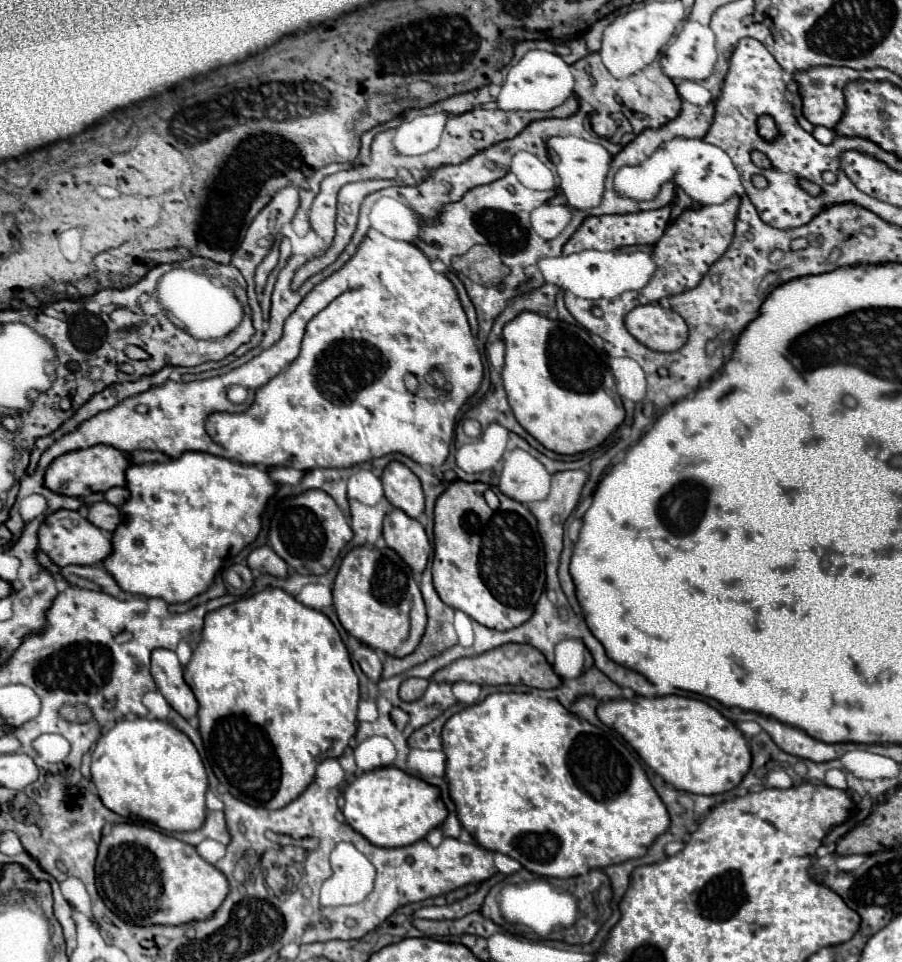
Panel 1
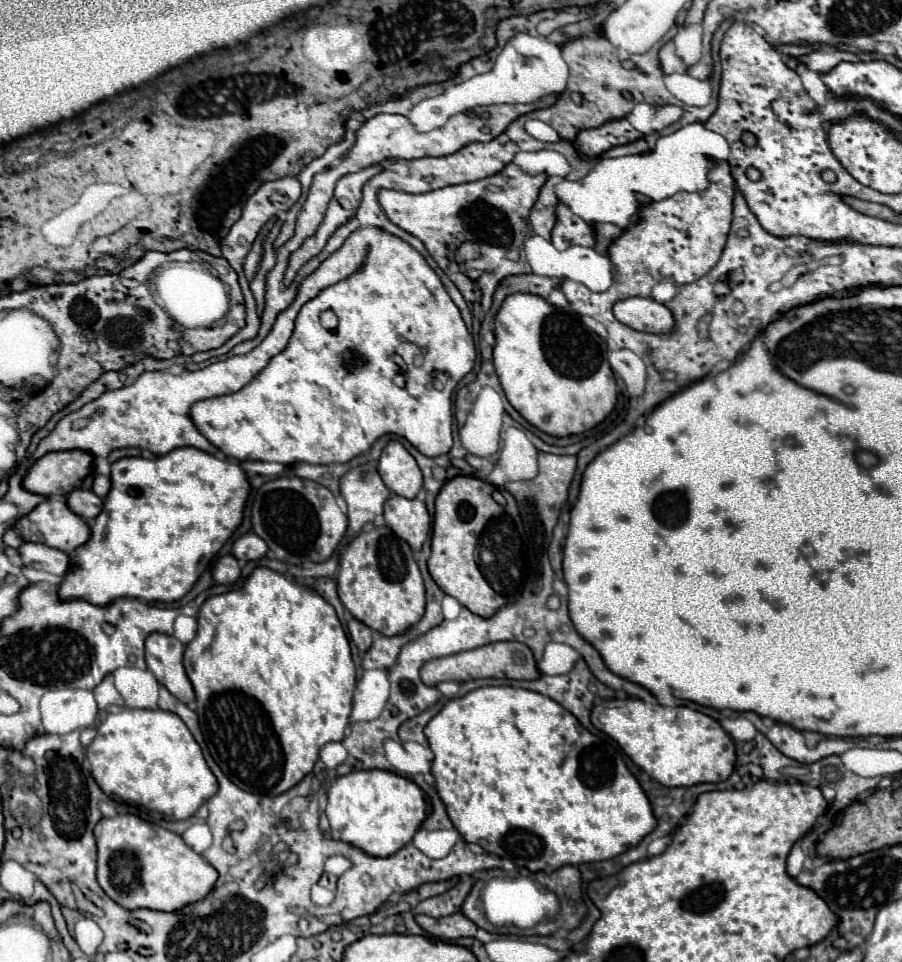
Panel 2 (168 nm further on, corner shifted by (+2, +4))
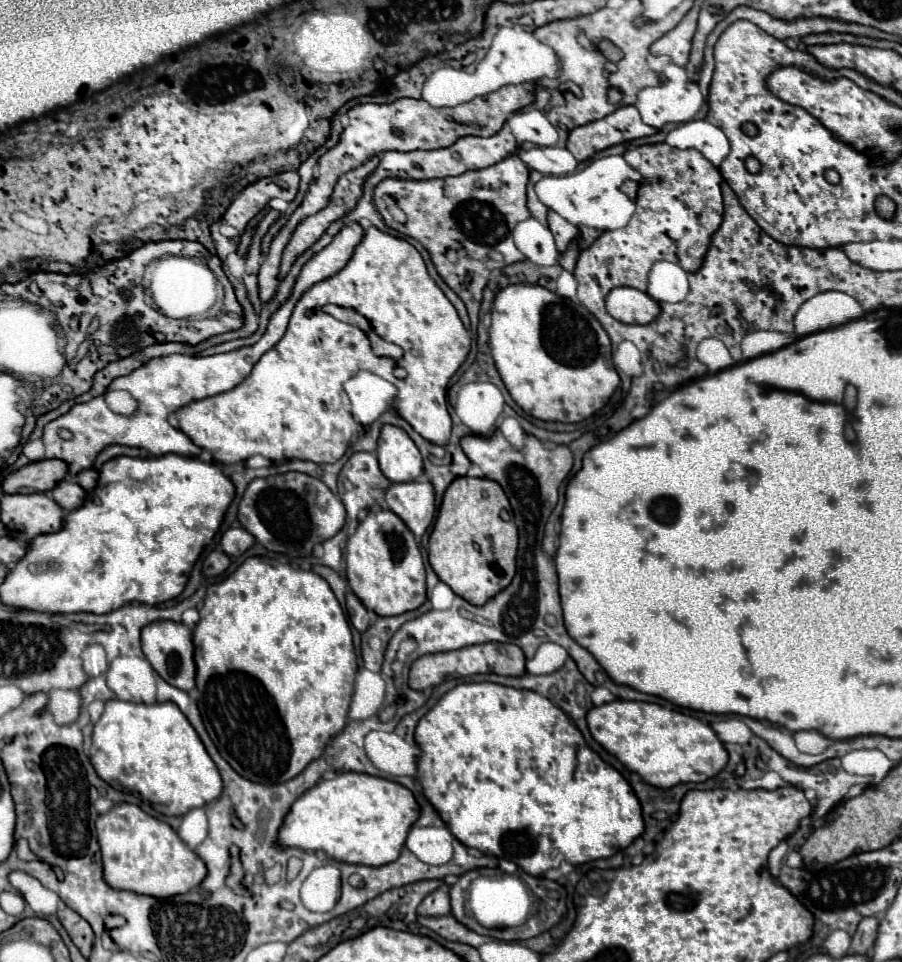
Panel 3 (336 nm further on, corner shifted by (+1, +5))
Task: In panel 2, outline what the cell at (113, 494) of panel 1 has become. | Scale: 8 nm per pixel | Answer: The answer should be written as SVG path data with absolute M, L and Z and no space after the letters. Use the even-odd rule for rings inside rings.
M95 475L93 487L91 487L91 491L93 491L95 495L99 495L99 497L105 497L105 495L109 493L109 487L111 487L111 481L109 481L109 477L105 477L105 475Z

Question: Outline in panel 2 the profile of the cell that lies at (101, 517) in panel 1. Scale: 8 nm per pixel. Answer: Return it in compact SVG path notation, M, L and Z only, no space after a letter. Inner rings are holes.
M73 489L71 493L67 493L67 505L69 505L69 509L71 509L75 515L91 521L91 519L95 519L95 517L99 515L99 511L103 509L103 499L97 497L93 491Z

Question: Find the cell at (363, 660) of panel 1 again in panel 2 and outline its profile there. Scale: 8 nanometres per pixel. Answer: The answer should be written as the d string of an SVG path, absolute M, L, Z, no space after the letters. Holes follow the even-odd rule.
M351 619L349 625L347 625L347 629L349 629L349 635L351 635L351 639L355 641L355 645L359 647L361 653L371 647L373 629L369 629L365 623L361 623L361 621L357 621L357 619Z

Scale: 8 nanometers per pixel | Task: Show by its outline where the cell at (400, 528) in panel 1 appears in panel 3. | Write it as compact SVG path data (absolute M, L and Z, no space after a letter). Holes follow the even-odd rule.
M430 482L392 484L386 492L388 508L404 520L414 536L422 536L434 520L434 488Z

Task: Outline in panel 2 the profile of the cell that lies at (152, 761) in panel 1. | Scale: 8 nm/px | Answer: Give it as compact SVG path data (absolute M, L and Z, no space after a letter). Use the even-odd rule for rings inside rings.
M119 709L107 713L107 717L97 727L93 743L87 747L87 761L91 765L93 779L103 789L105 795L113 799L133 801L151 811L159 811L171 819L191 817L209 797L219 789L215 775L205 763L201 747L193 739L187 725L179 715L163 709Z

